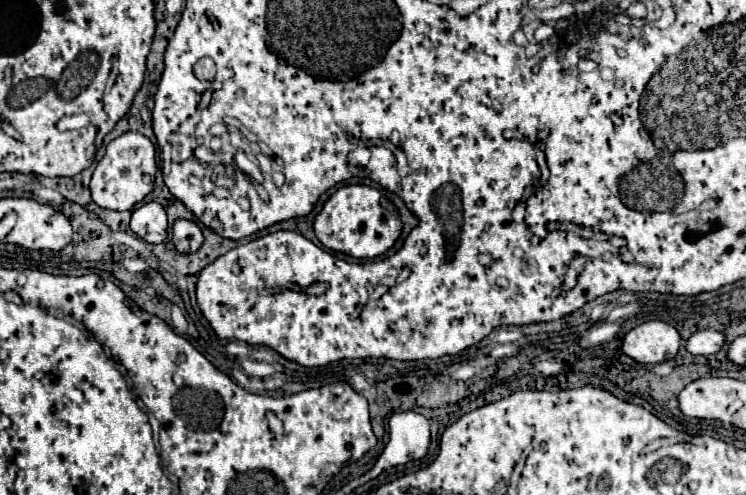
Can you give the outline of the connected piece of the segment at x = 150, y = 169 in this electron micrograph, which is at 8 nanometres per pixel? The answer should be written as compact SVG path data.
M133 131L123 133L121 137L113 139L107 145L105 157L97 163L93 171L91 185L89 185L91 199L101 209L111 209L111 211L133 209L137 203L143 201L145 195L151 193L155 171L157 171L157 163L155 163L153 143L141 133L133 133Z

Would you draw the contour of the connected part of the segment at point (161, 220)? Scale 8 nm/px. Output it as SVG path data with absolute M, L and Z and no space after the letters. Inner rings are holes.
M145 203L131 215L131 231L147 243L163 243L167 239L167 213L159 203Z

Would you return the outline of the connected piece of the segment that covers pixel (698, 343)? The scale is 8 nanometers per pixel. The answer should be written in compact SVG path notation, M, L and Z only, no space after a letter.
M703 329L703 331L697 331L693 333L689 339L687 339L687 345L685 349L691 353L691 355L713 355L717 351L721 351L725 343L725 335L719 333L719 331L713 331L713 329Z

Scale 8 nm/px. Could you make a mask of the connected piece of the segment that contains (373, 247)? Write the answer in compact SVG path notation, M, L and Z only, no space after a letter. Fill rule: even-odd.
M345 185L337 189L329 201L323 205L321 213L315 217L317 239L339 253L351 255L355 259L373 259L387 253L399 239L403 223L381 207L381 193L367 185Z

